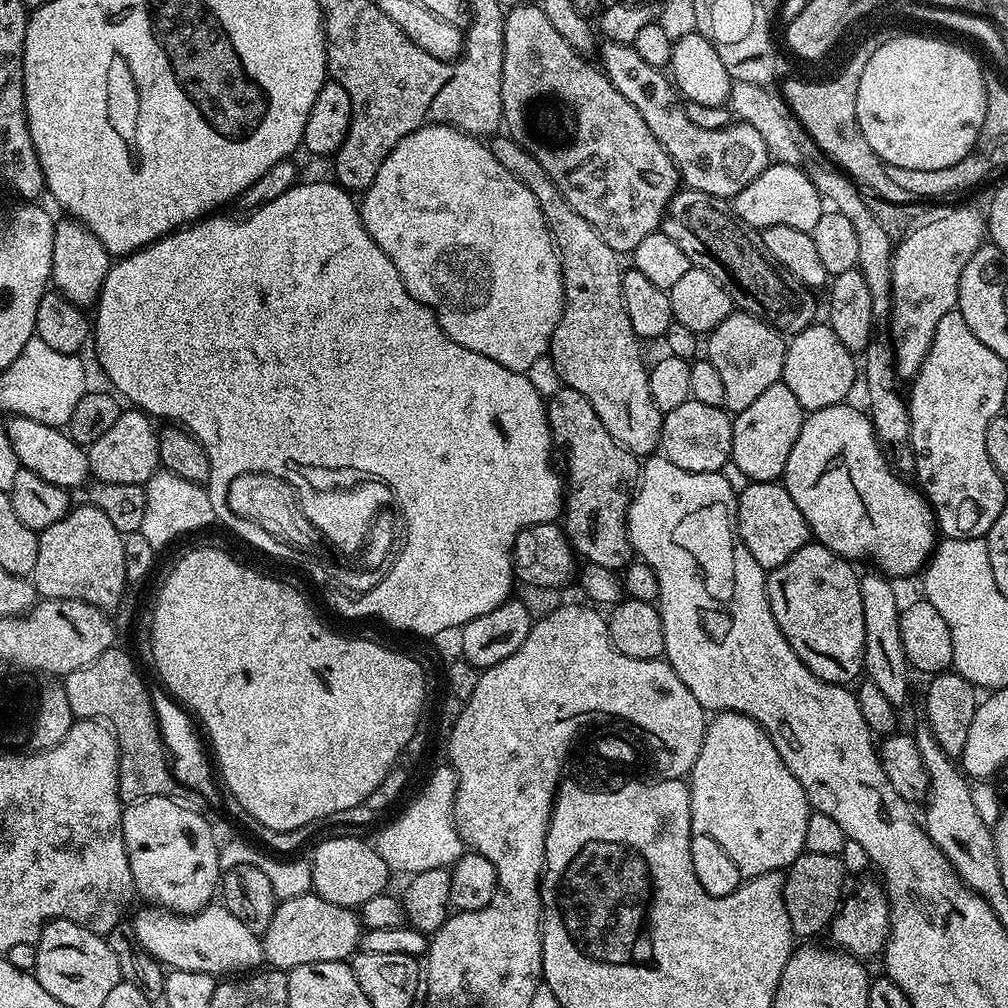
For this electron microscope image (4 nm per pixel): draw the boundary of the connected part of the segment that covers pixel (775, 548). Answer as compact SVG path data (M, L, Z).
M771 480L749 482L738 494L736 501L736 531L740 540L754 554L754 562L766 570L782 566L790 554L809 543L810 533L802 510L794 506L794 498L784 489L783 483Z

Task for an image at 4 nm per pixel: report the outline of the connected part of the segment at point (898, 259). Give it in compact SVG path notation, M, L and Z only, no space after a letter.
M948 208L941 216L905 232L892 254L892 306L886 327L896 359L896 375L911 381L918 374L924 355L930 350L934 330L942 317L956 308L958 282L970 254L986 240L986 216L976 208Z

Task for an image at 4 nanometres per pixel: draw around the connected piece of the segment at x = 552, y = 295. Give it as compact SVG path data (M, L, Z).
M428 124L414 134L406 134L406 138L402 138L402 142L398 142L398 146L394 146L394 150L386 154L386 162L378 166L378 174L374 174L374 182L370 182L370 186L364 189L362 199L358 207L364 229L370 234L370 238L374 238L374 242L378 242L378 246L382 246L382 254L386 254L390 262L394 262L410 295L436 315L436 321L440 323L442 330L450 338L454 338L458 346L466 346L466 350L474 350L474 354L486 354L486 358L494 358L494 362L498 362L498 366L506 366L506 370L525 374L530 370L531 364L538 362L538 358L549 355L552 335L564 309L563 274L556 245L553 244L553 236L538 199L534 198L534 194L522 181L498 162L483 139L463 132L461 128L453 128L451 124Z

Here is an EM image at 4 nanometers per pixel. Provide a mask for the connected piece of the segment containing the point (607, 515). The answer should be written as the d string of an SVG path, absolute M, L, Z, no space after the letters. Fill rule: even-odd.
M561 386L558 394L547 397L546 415L552 439L559 447L560 444L564 447L564 460L568 463L562 527L568 535L568 541L572 543L572 551L590 564L606 566L613 570L627 568L634 556L628 537L628 507L640 479L641 461L634 453L625 450L606 430L606 426L602 426L602 422L596 417L594 406L590 406L590 402L585 396L578 394L578 390Z

